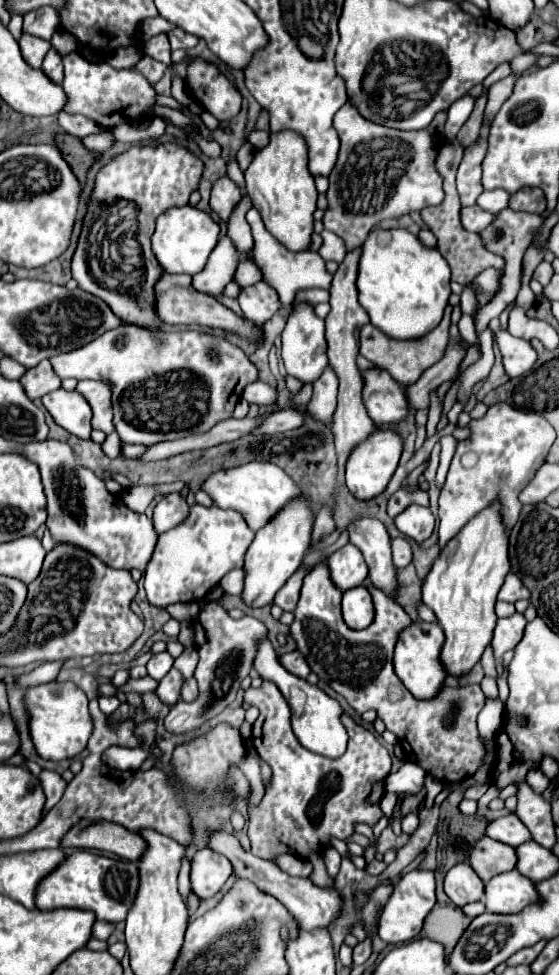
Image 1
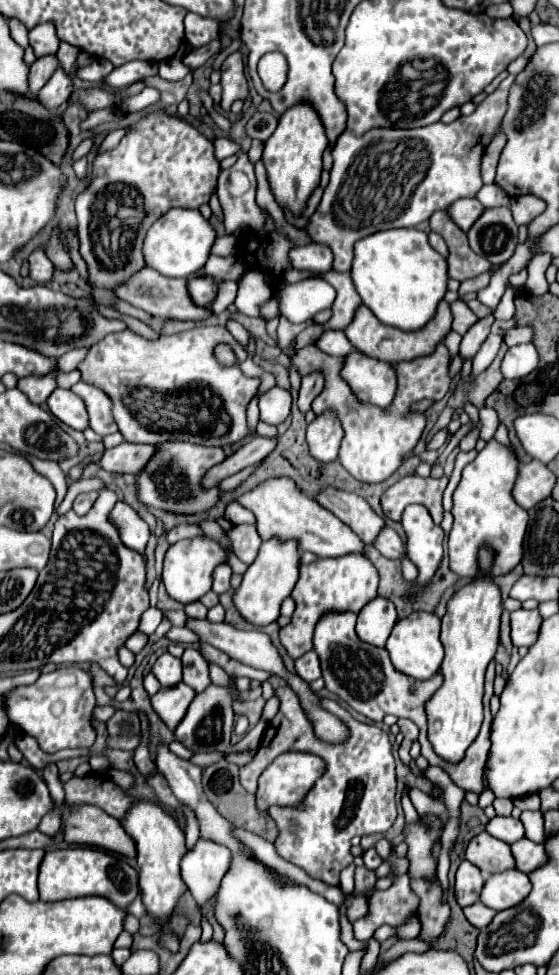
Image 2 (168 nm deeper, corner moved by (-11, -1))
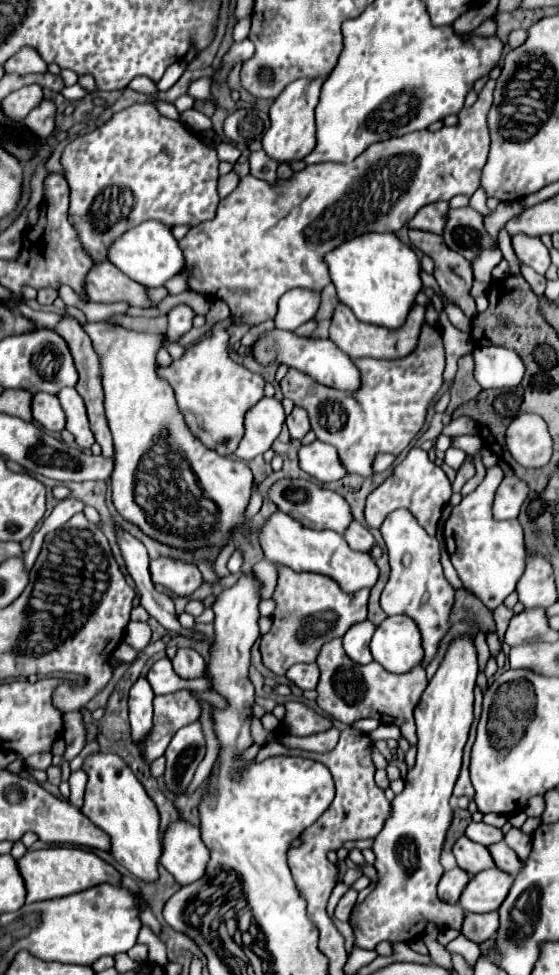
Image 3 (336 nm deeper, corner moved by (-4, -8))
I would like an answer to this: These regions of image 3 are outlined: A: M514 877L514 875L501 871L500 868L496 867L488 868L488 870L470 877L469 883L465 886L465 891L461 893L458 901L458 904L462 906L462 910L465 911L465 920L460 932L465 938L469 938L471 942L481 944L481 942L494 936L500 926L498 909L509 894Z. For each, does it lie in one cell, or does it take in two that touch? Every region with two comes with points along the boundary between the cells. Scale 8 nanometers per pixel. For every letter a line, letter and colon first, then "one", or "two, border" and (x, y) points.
A: two, border (497, 911), (485, 911), (482, 913), (476, 911), (465, 912)

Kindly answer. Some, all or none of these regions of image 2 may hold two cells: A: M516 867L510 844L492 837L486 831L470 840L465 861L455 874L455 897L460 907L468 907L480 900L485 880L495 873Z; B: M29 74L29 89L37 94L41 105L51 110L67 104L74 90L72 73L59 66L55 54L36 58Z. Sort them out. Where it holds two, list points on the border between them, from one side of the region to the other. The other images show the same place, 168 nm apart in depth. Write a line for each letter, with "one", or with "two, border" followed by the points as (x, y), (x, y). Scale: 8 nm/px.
A: two, border (465, 860), (469, 860), (486, 878)
B: two, border (58, 65), (39, 89), (38, 93)

